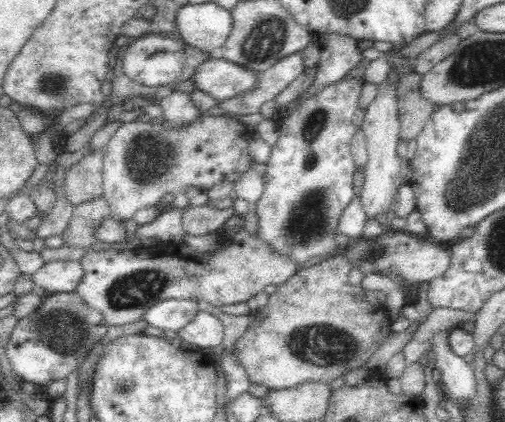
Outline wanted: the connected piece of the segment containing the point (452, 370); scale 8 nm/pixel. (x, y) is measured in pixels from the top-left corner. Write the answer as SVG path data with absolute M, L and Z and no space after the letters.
M449 331L437 332L431 340L435 368L442 376L441 382L452 400L469 402L475 398L475 375L469 358L457 356L448 345Z

